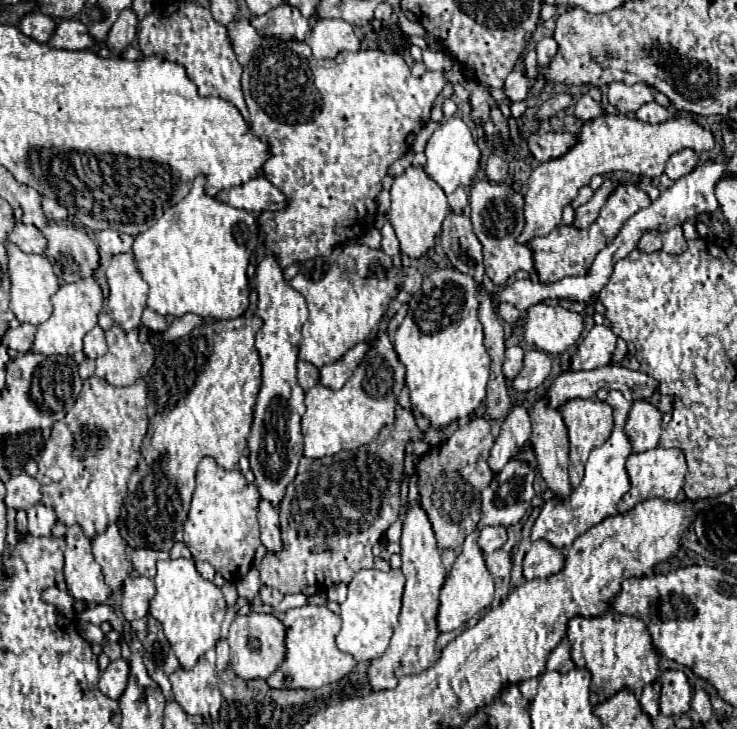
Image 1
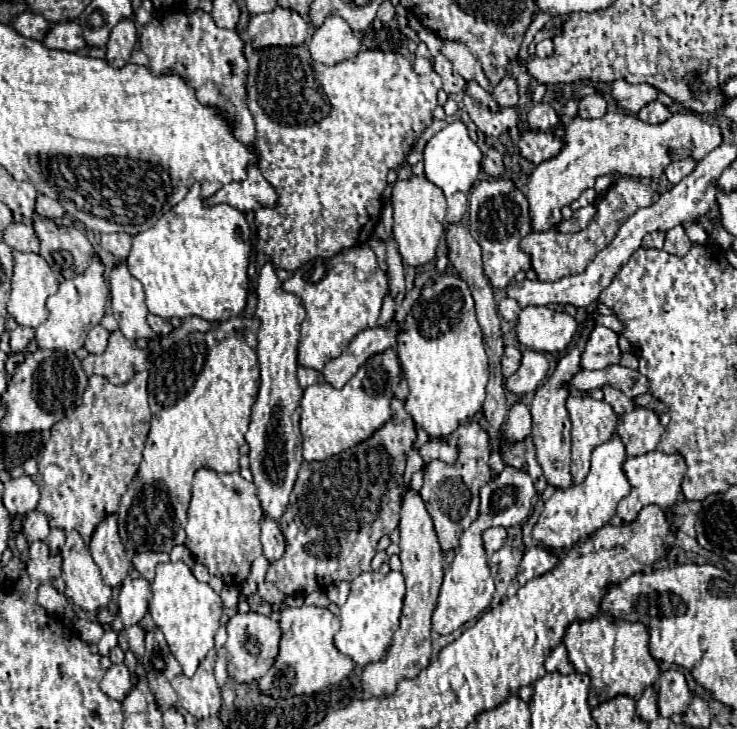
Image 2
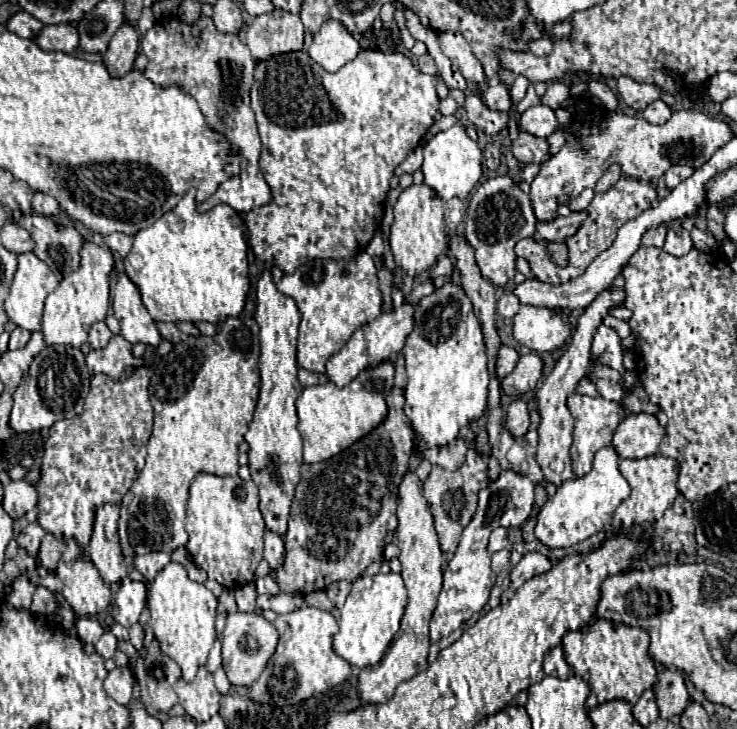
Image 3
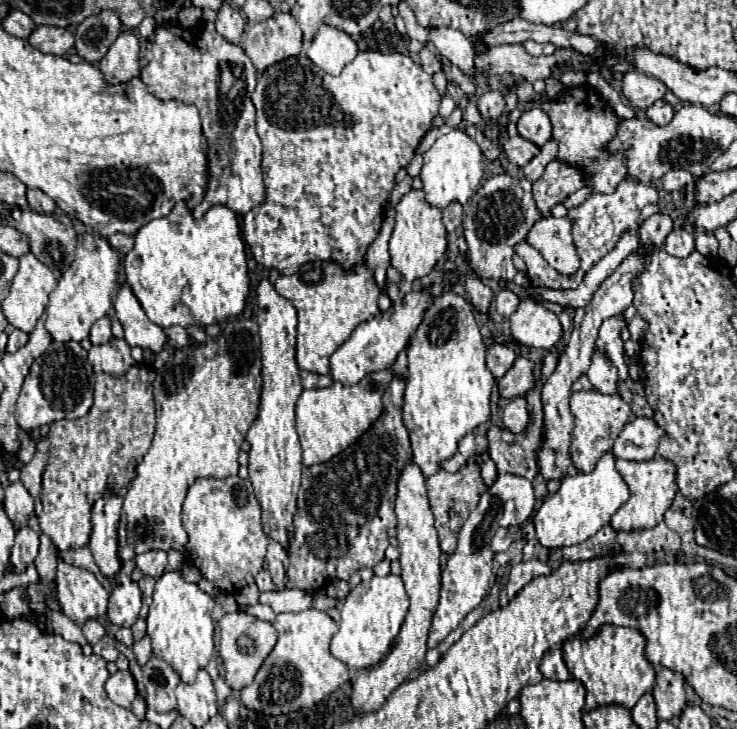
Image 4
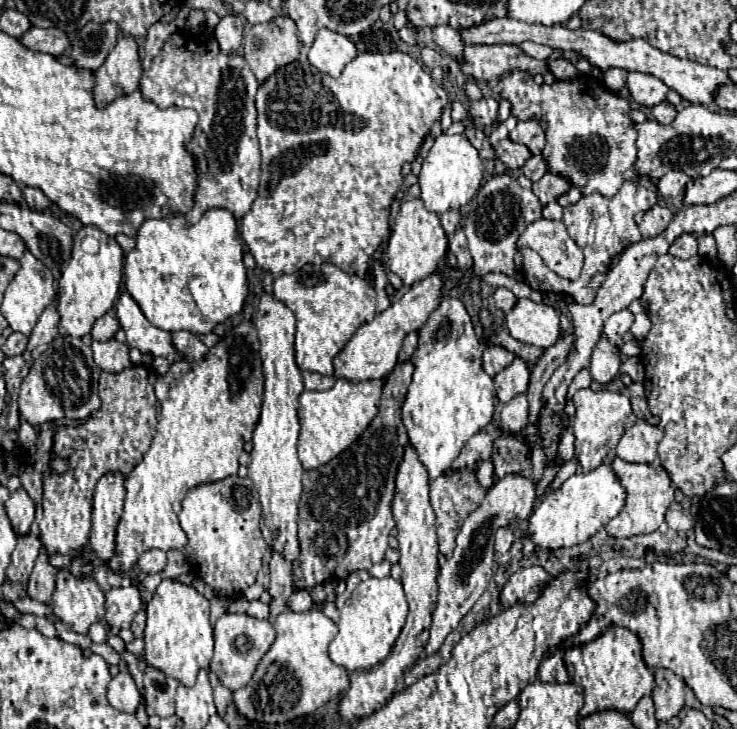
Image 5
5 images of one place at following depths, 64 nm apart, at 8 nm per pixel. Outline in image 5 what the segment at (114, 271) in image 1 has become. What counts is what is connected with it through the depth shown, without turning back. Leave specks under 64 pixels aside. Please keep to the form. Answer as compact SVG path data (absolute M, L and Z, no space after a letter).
M122 292L116 300L116 316L126 332L126 342L130 348L150 352L152 356L164 356L170 362L182 358L180 352L172 346L170 332L152 326L128 292Z

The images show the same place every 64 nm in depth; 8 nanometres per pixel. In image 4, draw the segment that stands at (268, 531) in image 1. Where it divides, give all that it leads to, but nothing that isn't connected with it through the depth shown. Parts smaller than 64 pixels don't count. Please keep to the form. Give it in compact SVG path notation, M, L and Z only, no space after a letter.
M268 540L268 552L266 552L266 562L268 562L268 570L272 574L272 580L276 584L278 590L286 588L286 568L288 568L288 554L284 550L282 544L278 544L276 540Z

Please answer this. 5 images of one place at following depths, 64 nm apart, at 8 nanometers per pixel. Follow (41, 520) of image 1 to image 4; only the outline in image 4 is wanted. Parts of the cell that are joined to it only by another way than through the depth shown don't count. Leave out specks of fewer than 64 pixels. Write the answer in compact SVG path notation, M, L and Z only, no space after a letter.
M30 526L16 532L16 542L10 554L10 564L16 568L16 572L24 572L30 564L34 564L34 558L38 556L38 538L40 532L32 530Z

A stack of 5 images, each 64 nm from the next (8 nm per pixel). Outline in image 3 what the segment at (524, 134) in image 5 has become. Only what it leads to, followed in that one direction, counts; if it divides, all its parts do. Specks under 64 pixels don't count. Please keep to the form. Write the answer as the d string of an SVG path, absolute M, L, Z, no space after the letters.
M544 104L528 108L520 118L520 128L540 138L548 138L556 130L556 126L558 126L558 120L554 116L554 110Z

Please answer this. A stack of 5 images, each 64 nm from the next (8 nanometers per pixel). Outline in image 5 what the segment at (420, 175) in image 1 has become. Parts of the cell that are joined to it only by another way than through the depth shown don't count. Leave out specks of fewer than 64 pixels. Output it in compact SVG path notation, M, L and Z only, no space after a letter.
M422 198L404 200L396 218L396 224L392 228L392 236L388 242L388 268L402 278L406 286L412 286L420 278L430 276L438 262L444 258L448 250L448 240L444 234L444 228L440 224L440 216L436 212L426 210Z

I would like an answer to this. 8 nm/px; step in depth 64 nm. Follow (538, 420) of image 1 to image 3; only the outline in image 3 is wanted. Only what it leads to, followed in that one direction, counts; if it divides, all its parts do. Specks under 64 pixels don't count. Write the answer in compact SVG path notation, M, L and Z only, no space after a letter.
M618 276L612 286L608 290L604 290L604 294L600 294L600 298L596 298L586 310L584 314L578 318L576 330L572 334L570 344L566 346L566 352L560 356L560 360L556 362L554 370L550 372L550 376L544 380L544 384L538 388L536 392L536 410L540 416L540 424L538 424L538 452L536 452L536 460L544 472L546 482L552 482L554 486L560 486L566 480L572 480L572 466L570 466L570 444L572 444L572 428L574 428L574 418L570 414L570 410L566 408L566 398L570 394L576 392L578 382L590 372L590 358L588 358L588 346L592 344L592 334L596 332L596 328L602 324L602 318L608 314L610 308L616 308L620 302L624 300L624 280Z

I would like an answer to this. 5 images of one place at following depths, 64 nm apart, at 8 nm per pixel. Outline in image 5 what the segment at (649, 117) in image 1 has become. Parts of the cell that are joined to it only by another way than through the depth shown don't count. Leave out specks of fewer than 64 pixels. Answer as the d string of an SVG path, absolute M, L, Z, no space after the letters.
M664 100L664 102L660 102L658 106L654 106L650 110L650 118L654 118L660 124L670 124L676 118L676 108L670 102Z

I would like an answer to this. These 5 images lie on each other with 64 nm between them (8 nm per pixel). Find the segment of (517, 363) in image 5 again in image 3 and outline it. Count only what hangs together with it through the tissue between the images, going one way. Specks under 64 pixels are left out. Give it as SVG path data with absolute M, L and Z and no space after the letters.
M528 352L520 356L516 370L502 380L500 384L502 392L510 396L520 396L520 394L526 394L528 390L534 390L538 380L542 378L542 370L544 370L544 362L538 354Z

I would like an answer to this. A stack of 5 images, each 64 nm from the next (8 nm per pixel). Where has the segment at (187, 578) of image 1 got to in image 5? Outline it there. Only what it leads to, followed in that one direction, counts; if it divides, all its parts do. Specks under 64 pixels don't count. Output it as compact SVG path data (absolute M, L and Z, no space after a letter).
M164 578L160 582L160 586L156 588L154 598L148 602L146 614L148 614L146 632L144 632L144 640L146 640L146 662L150 666L156 666L156 668L164 670L168 676L176 678L180 684L194 686L198 670L210 666L212 652L214 652L212 624L208 620L208 616L210 616L210 602L196 588L192 588L188 584L180 584L174 578Z

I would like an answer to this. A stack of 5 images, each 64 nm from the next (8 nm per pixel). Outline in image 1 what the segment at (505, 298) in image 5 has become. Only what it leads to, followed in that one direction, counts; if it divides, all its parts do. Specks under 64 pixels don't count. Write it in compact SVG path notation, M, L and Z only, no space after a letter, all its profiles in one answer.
M500 304L498 306L498 316L508 322L508 324L514 324L518 318L520 318L520 310L516 310L512 304Z

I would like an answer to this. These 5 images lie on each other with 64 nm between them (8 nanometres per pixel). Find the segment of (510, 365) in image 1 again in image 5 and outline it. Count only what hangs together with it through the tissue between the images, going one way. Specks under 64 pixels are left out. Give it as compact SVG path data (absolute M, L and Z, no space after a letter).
M488 346L484 350L484 370L490 376L496 376L498 372L502 372L516 356L512 352L508 352L502 346Z

